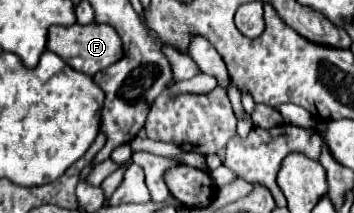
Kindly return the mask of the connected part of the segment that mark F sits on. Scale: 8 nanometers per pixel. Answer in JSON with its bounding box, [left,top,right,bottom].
[48,24,122,76]

